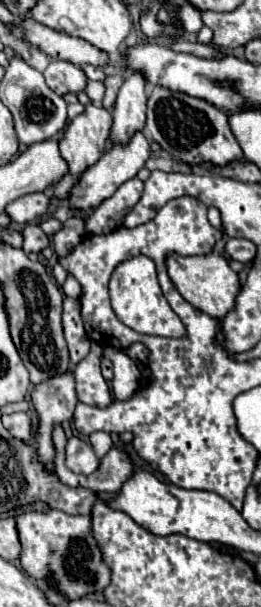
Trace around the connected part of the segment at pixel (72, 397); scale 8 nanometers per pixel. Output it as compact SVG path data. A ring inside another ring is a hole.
M72 369L34 385L32 403L38 413L38 431L36 431L38 461L48 471L54 471L56 449L52 443L52 429L60 421L70 421L72 411L78 403Z

